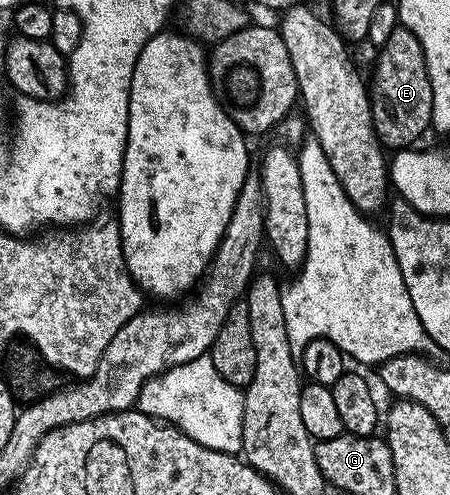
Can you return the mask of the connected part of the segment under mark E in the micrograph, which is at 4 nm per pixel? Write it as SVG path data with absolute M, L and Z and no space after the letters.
M402 26L389 34L389 42L379 49L375 77L369 80L371 93L371 121L380 145L387 150L403 150L431 128L433 90L425 66L425 50L417 42L417 34Z

